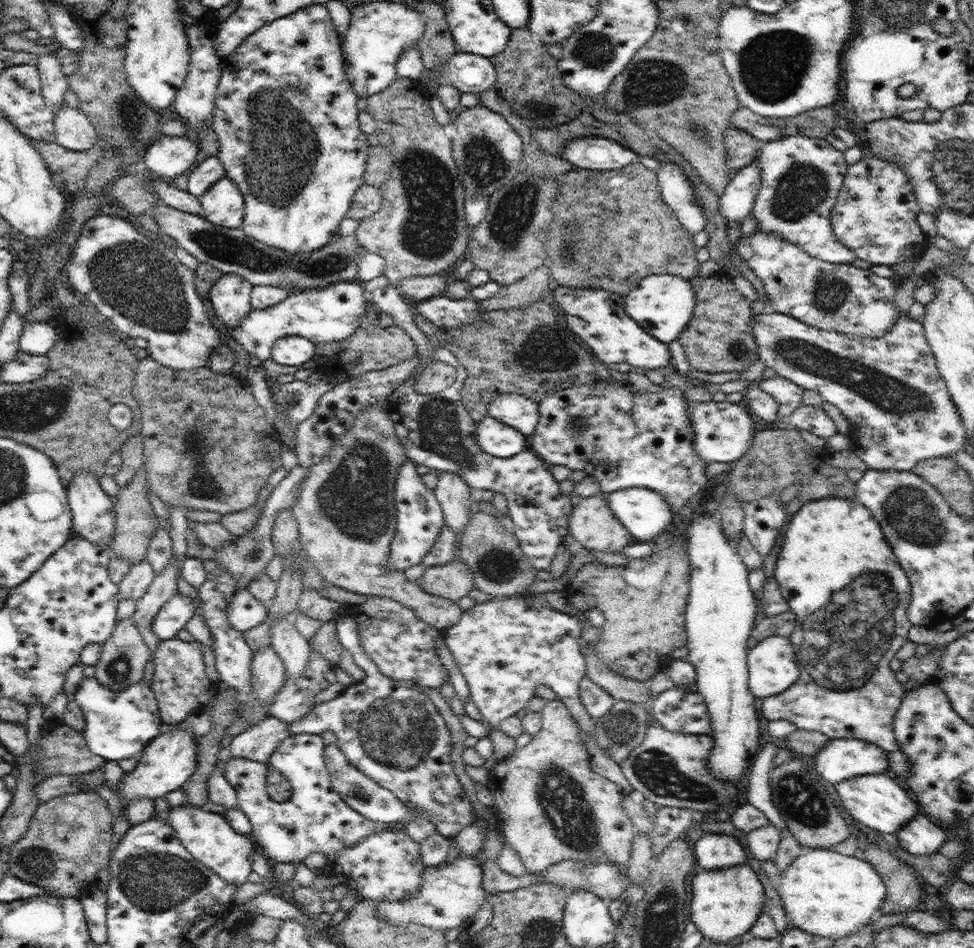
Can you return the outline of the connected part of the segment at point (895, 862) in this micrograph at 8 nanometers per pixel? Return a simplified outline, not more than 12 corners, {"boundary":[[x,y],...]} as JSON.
{"boundary":[[872,844],[860,859],[886,885],[883,914],[918,911],[926,887],[896,856]]}

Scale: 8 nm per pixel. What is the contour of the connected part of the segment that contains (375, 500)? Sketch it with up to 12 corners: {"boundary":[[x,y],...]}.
{"boundary":[[372,403],[290,510],[324,581],[444,632],[463,610],[388,571],[408,458]]}

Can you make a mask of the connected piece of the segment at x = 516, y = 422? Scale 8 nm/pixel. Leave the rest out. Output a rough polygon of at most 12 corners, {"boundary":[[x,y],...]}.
{"boundary":[[518,393],[490,402],[488,415],[530,436],[538,405]]}

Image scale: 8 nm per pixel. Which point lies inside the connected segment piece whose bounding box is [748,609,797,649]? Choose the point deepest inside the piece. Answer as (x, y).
(783, 624)

